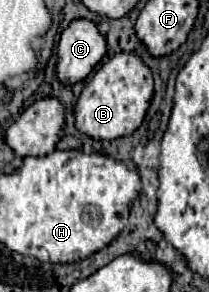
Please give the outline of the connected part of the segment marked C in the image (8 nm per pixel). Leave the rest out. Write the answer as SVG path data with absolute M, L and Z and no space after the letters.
M85 19L73 21L57 43L59 61L55 67L57 81L61 85L73 85L83 81L91 69L105 55L105 37L99 35L97 25Z

